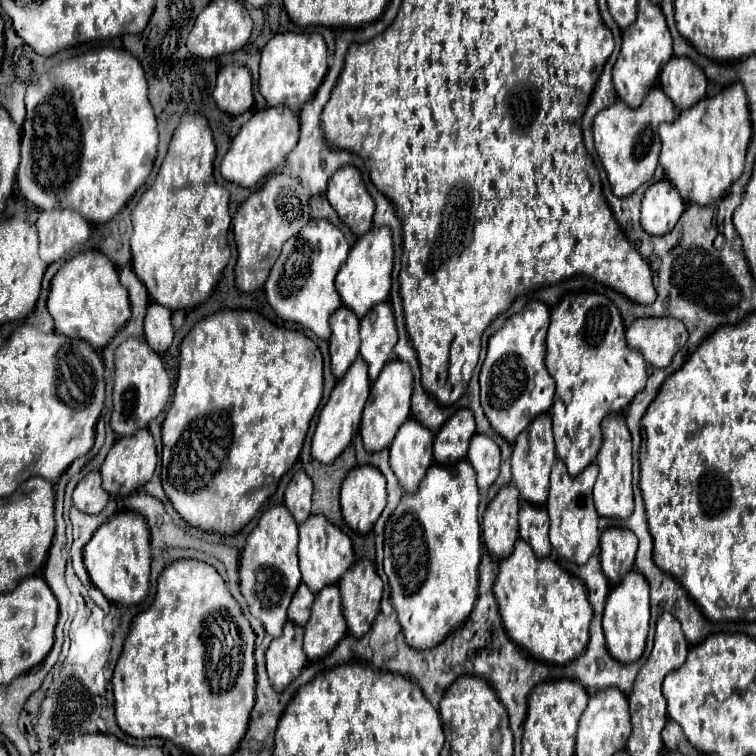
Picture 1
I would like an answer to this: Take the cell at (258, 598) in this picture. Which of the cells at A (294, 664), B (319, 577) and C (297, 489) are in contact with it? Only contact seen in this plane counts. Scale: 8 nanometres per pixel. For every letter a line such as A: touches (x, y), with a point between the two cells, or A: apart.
A: touches (281, 630)
B: touches (297, 554)
C: touches (290, 514)

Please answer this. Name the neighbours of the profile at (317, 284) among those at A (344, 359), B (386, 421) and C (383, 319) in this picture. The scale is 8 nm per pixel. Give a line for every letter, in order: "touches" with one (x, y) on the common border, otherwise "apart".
A: touches (329, 321)
B: apart
C: apart

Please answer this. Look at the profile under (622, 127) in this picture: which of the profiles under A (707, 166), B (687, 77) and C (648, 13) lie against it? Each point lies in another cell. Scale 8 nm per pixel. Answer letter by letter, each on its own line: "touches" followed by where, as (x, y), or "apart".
A: touches (660, 138)
B: touches (668, 97)
C: touches (640, 102)

